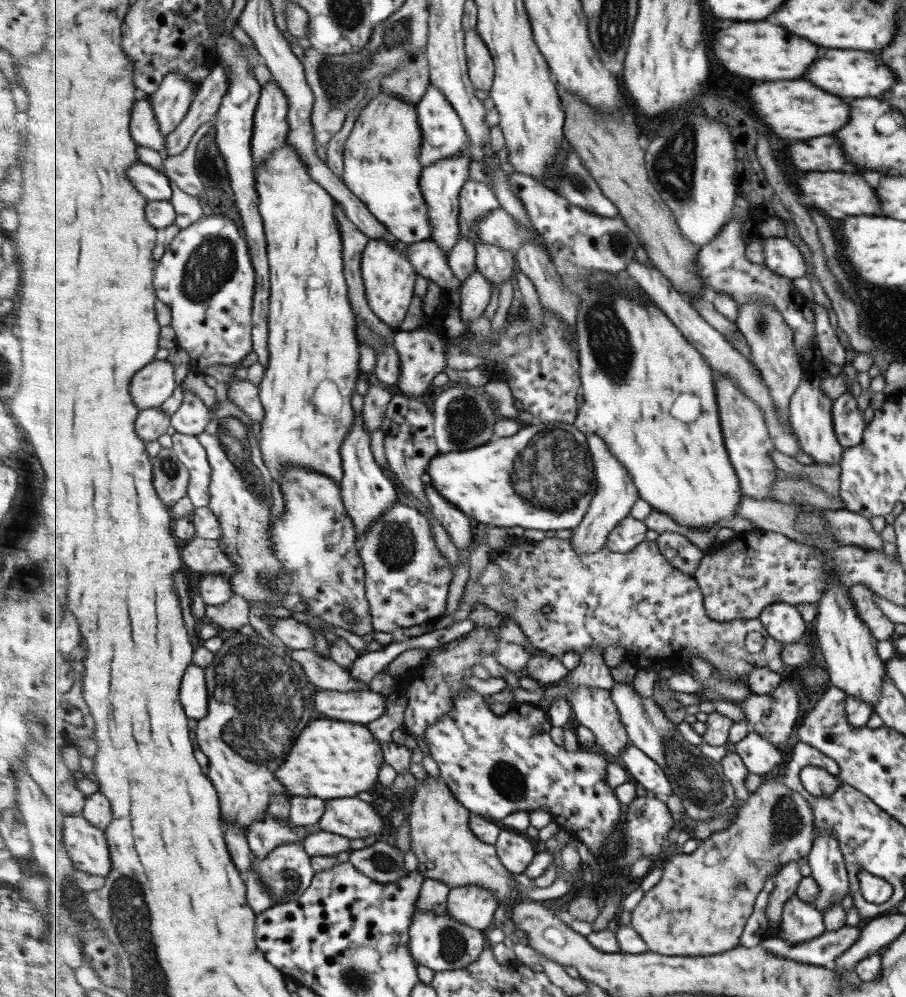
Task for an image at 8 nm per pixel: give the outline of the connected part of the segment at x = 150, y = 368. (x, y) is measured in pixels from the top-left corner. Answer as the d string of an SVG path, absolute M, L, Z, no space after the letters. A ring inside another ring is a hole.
M155 359L133 378L131 393L139 410L147 410L161 406L175 388L175 366L166 359Z

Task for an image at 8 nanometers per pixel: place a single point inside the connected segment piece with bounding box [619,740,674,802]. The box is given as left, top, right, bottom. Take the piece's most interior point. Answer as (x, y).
(645, 772)

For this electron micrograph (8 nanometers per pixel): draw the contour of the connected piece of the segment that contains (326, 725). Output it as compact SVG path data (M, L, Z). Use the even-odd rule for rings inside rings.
M315 720L311 722L297 746L289 754L289 762L275 773L289 796L335 799L357 797L373 788L380 779L385 756L381 742L366 725L339 720Z

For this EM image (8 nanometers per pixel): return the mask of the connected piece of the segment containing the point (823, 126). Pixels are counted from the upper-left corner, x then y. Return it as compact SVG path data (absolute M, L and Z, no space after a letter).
M787 80L787 82L763 82L763 84L755 84L749 92L747 92L747 100L753 106L753 110L761 116L761 120L769 126L768 130L777 137L790 140L807 140L813 136L823 136L823 134L831 134L835 130L839 130L845 122L847 122L847 102L843 98L831 96L823 90L819 90L817 86L813 86L813 82L807 80Z

